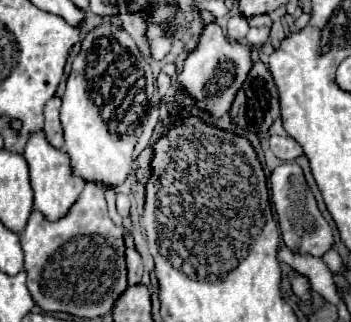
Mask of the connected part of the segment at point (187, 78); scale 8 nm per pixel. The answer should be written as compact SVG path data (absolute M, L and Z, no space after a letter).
M210 22L204 26L198 48L194 52L190 52L190 56L186 58L184 66L180 68L176 80L180 82L184 92L188 92L192 98L196 98L196 102L202 110L210 112L214 118L220 118L222 114L226 114L230 110L234 94L246 80L250 68L252 68L250 46L230 42L224 36L222 28L214 22Z

